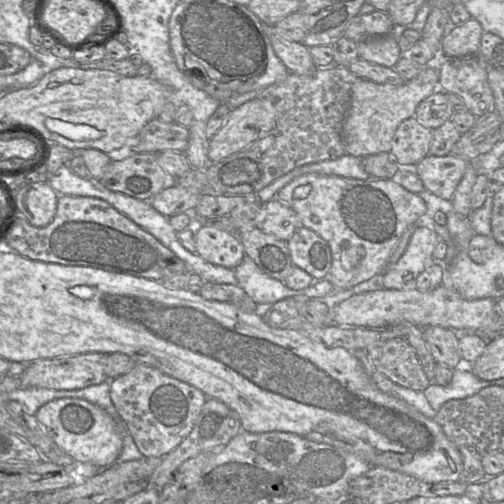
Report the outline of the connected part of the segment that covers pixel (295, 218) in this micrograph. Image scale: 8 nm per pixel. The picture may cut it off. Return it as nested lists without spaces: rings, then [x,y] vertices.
[[[272,199],[263,205],[265,219],[260,229],[272,234],[280,240],[288,241],[300,228],[301,220],[298,214],[277,199]]]

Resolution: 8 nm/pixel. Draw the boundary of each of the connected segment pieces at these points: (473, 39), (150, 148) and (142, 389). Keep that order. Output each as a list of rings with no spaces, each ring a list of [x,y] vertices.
[[[474,18],[451,26],[441,39],[441,53],[445,57],[462,57],[477,54],[484,30]]]
[[[153,119],[130,141],[130,148],[136,154],[158,154],[164,150],[185,152],[190,131],[188,127]]]
[[[143,364],[110,380],[110,396],[137,448],[146,458],[162,458],[173,451],[190,434],[208,399],[200,389]]]

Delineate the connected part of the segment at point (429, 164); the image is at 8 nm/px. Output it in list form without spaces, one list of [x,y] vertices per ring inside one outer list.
[[[453,154],[428,155],[415,168],[427,191],[444,200],[451,200],[469,168],[469,163],[465,158]]]

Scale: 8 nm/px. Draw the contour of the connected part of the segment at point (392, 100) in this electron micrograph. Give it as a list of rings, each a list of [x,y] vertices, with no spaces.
[[[426,66],[418,75],[399,85],[357,78],[351,89],[350,107],[342,126],[346,154],[364,158],[381,152],[389,153],[398,126],[414,116],[422,100],[441,91],[439,70],[435,66]]]

